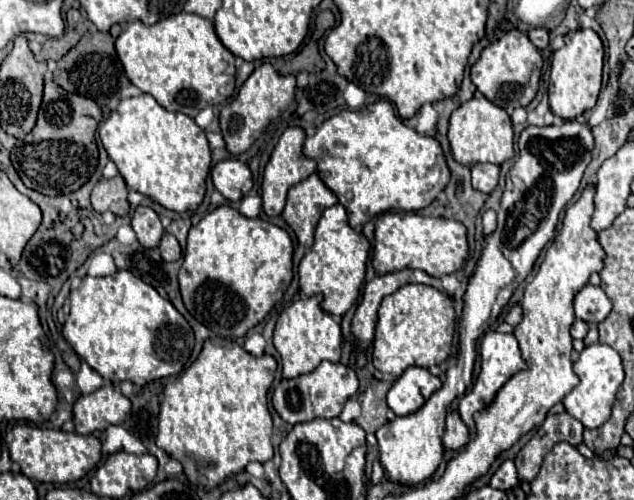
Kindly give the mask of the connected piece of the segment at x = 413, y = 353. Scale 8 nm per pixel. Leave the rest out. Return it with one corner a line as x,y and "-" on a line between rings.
406,284
386,296
378,308
378,326
372,346
372,364
380,372
400,376
408,366
430,368
450,356
454,336
452,298
434,286

